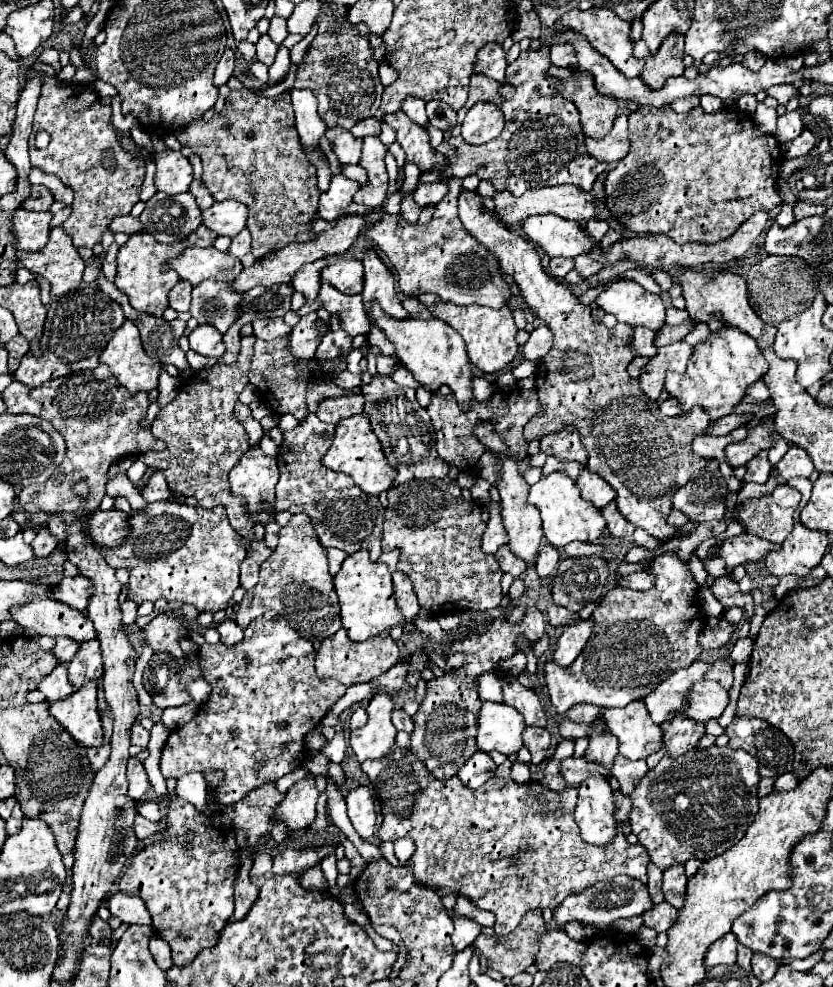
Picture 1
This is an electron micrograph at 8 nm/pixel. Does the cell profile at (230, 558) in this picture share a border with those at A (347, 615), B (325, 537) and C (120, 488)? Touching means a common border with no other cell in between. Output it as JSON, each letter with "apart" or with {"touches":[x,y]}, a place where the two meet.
{"A":"apart","B":"apart","C":{"touches":[141,508]}}

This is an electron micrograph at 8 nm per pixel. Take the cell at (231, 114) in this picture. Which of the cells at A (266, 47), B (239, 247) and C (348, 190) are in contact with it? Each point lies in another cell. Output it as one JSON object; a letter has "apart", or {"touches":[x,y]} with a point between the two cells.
{"A":"apart","B":{"touches":[250,238]},"C":{"touches":[318,204]}}

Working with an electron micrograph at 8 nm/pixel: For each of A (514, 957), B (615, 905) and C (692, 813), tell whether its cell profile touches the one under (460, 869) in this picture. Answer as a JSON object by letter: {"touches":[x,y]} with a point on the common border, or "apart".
{"A":{"touches":[519,922]},"B":{"touches":[601,881]},"C":{"touches":[645,850]}}

